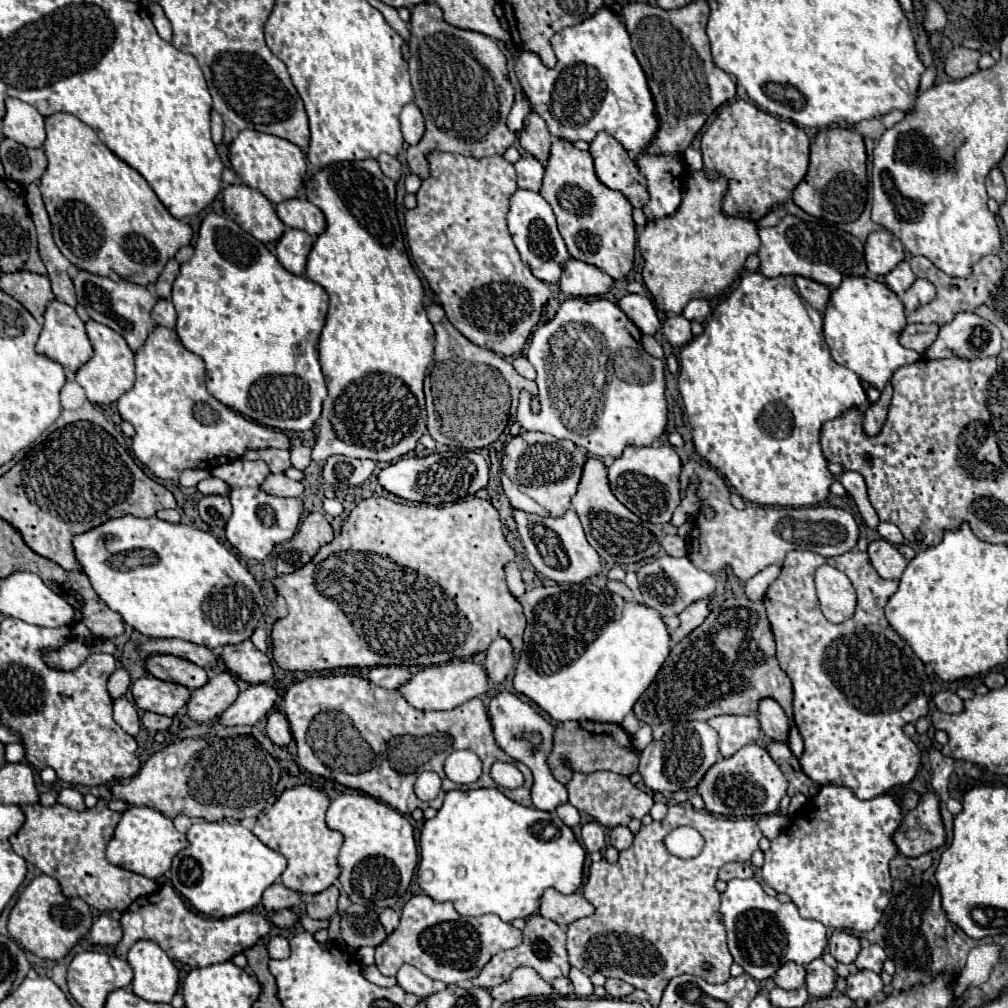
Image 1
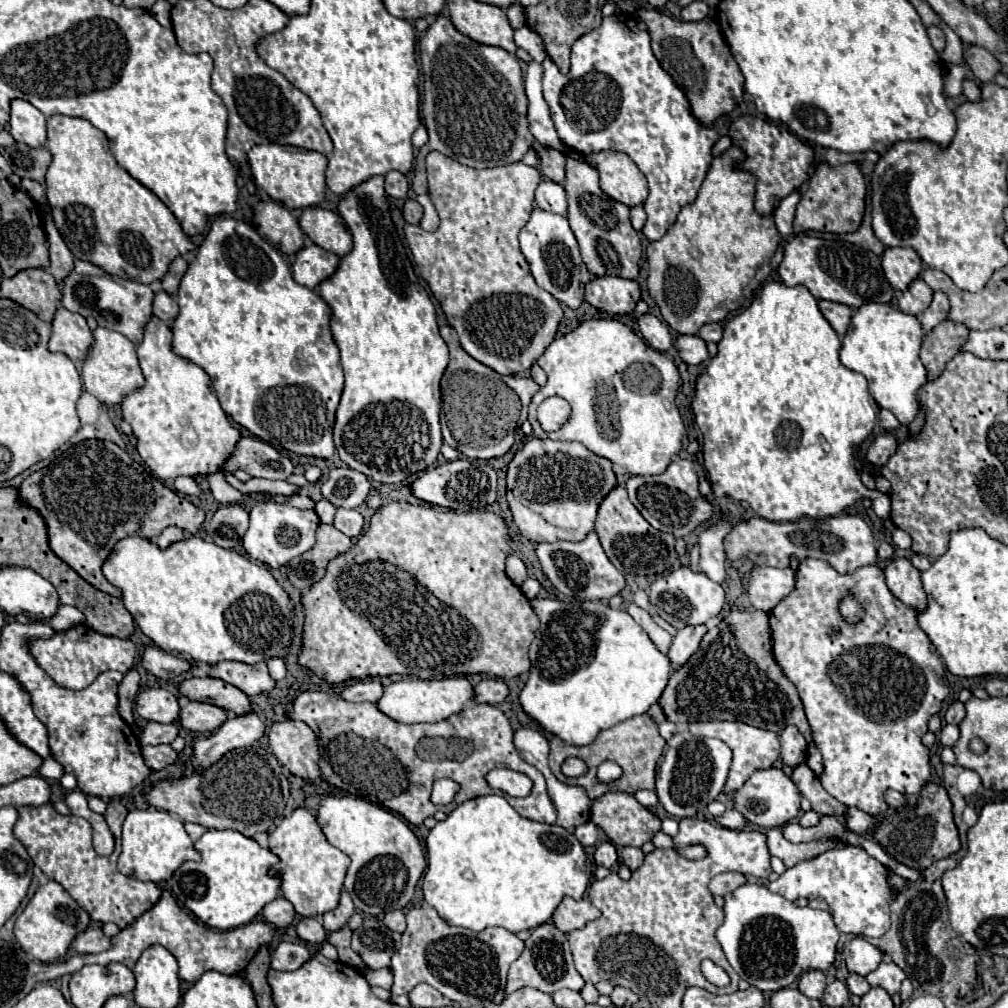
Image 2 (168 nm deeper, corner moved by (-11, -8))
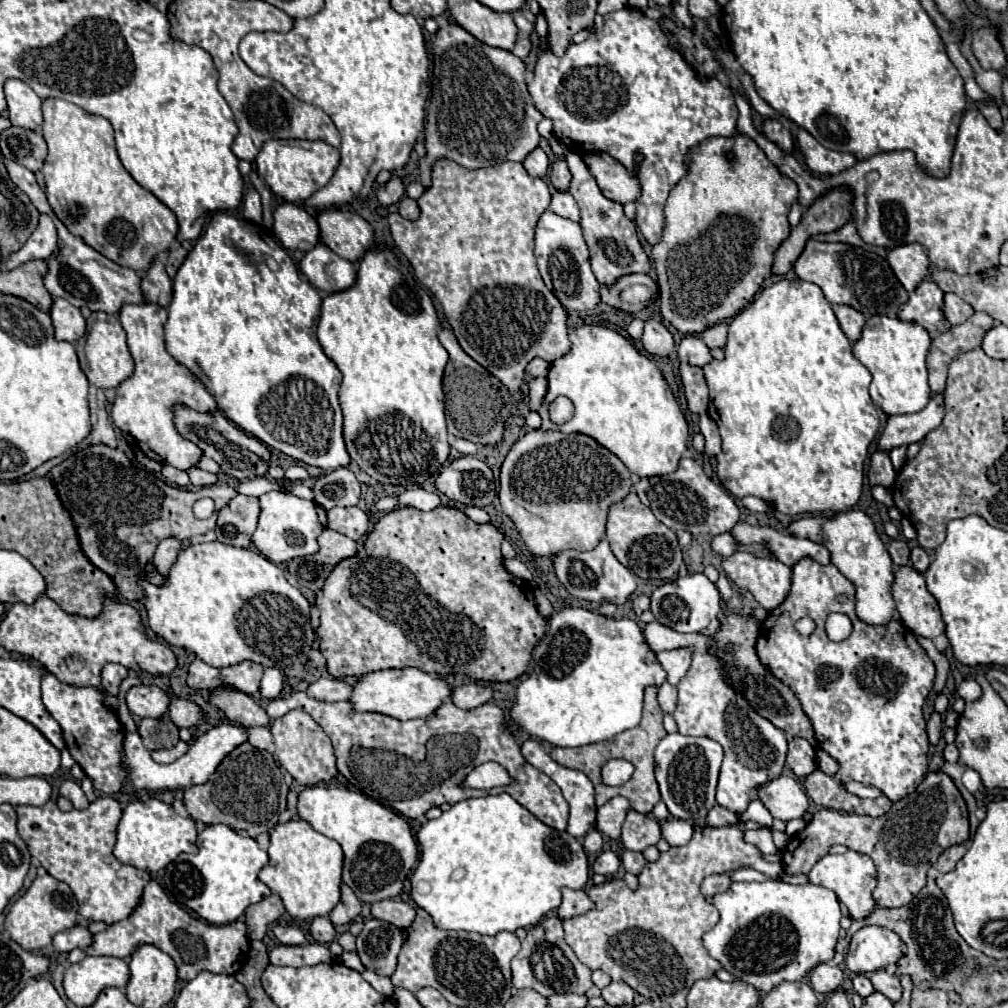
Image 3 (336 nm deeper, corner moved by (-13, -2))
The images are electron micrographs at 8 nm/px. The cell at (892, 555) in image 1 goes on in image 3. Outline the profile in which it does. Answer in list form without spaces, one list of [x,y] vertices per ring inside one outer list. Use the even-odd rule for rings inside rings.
[[[898,567],[892,595],[904,625],[914,631],[914,635],[934,639],[944,633],[940,607],[926,589],[924,577],[916,569]]]

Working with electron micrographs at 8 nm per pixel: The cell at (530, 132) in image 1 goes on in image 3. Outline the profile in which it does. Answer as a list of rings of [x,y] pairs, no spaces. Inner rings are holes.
[[[556,159],[556,161],[554,161],[548,179],[550,179],[550,183],[554,185],[556,191],[568,191],[568,185],[570,185],[570,171],[568,171],[568,165],[566,165],[564,159]]]

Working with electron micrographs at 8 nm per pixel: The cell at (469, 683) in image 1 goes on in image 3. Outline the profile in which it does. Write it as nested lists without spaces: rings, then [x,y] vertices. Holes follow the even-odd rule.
[[[406,667],[406,669],[374,671],[364,677],[358,677],[348,701],[352,703],[354,711],[360,711],[360,713],[374,711],[374,713],[390,715],[394,719],[416,719],[416,717],[428,717],[430,713],[434,713],[434,709],[438,709],[446,697],[450,697],[450,687],[442,677]]]

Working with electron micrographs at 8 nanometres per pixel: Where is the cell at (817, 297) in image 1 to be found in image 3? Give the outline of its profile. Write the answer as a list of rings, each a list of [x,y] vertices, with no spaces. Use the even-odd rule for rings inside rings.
[[[836,305],[834,313],[836,313],[836,317],[840,321],[840,327],[846,333],[846,337],[852,343],[858,341],[860,335],[862,335],[862,327],[864,327],[864,315],[858,313],[856,309],[848,307],[848,305]]]

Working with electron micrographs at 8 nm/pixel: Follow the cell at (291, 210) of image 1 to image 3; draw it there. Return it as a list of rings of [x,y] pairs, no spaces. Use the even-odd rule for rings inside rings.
[[[326,209],[320,211],[318,217],[320,237],[322,241],[340,257],[356,263],[366,255],[366,251],[374,249],[374,229],[366,219],[356,213]]]

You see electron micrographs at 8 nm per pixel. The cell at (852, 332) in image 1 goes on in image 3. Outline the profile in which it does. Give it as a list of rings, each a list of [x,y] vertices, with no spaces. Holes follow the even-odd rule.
[[[876,315],[868,321],[870,327],[864,327],[862,337],[854,343],[852,351],[856,359],[872,373],[870,397],[876,407],[886,415],[906,415],[922,411],[930,401],[928,385],[928,367],[926,355],[930,351],[930,335],[924,327],[900,321],[898,317],[890,319],[886,315]]]

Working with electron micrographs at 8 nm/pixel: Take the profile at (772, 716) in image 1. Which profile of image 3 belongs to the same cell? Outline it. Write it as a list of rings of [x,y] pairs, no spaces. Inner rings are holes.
[[[792,739],[788,743],[788,757],[786,765],[794,771],[796,777],[808,777],[812,771],[816,771],[816,753],[814,747],[806,739]]]

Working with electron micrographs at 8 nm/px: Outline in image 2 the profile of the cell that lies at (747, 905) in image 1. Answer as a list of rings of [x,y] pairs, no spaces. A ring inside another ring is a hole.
[[[746,883],[726,895],[724,913],[726,919],[716,931],[724,955],[742,979],[764,993],[790,987],[804,971],[826,971],[834,963],[840,933],[828,911],[796,907],[764,885]]]

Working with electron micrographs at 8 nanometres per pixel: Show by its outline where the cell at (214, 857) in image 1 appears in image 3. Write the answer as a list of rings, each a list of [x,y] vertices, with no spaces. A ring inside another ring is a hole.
[[[208,825],[202,833],[198,833],[196,847],[198,847],[196,855],[186,855],[186,853],[178,855],[178,859],[174,859],[172,863],[166,865],[164,875],[162,875],[166,893],[178,905],[192,909],[194,913],[198,913],[208,923],[224,925],[224,923],[234,923],[238,917],[244,915],[248,905],[254,905],[254,903],[258,903],[270,895],[270,889],[258,879],[260,869],[268,863],[268,853],[262,851],[252,837],[238,835],[236,831],[232,831],[226,825]]]

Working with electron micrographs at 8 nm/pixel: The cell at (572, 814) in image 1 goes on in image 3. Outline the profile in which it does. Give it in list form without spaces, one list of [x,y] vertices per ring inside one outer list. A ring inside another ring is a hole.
[[[590,831],[586,837],[584,837],[584,843],[582,843],[584,851],[586,853],[598,853],[602,849],[602,835],[598,831]]]

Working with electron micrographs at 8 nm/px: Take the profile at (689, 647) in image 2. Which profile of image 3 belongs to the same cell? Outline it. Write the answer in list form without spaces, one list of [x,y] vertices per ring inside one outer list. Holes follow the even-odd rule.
[[[674,649],[674,651],[658,651],[658,663],[664,667],[668,675],[668,683],[676,685],[690,667],[690,651],[688,649]]]

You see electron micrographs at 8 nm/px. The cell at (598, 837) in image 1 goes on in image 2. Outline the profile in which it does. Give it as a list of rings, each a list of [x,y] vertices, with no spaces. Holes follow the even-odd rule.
[[[606,841],[606,843],[600,843],[596,847],[596,853],[594,853],[594,861],[596,865],[604,865],[608,869],[614,869],[614,865],[618,863],[618,855],[616,855],[616,847]]]

